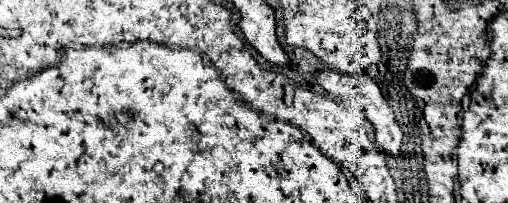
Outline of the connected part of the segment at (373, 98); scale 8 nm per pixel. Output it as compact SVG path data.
M323 70L323 72L317 74L317 82L321 84L321 88L323 88L325 92L329 92L329 94L333 94L333 96L339 96L339 98L359 98L361 104L363 104L363 110L365 110L365 114L367 114L367 118L369 118L369 122L375 126L375 140L377 140L377 144L383 148L383 152L389 154L389 156L395 156L395 158L401 154L403 132L401 132L401 128L399 128L399 124L397 124L397 120L395 120L395 116L393 116L391 106L389 106L387 100L383 98L379 86L377 86L369 76L365 76L365 74L355 74L355 76L351 76L351 74L339 74L339 72Z

